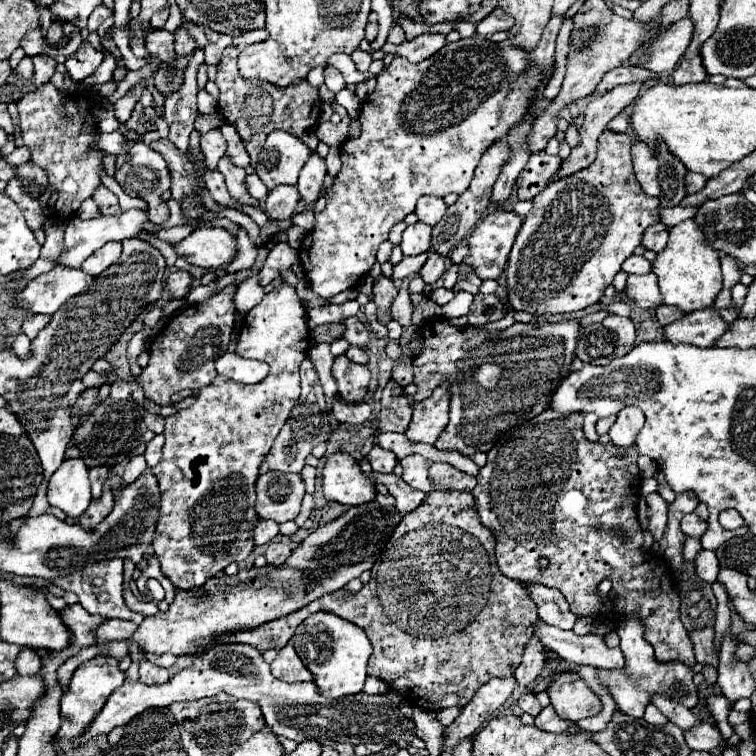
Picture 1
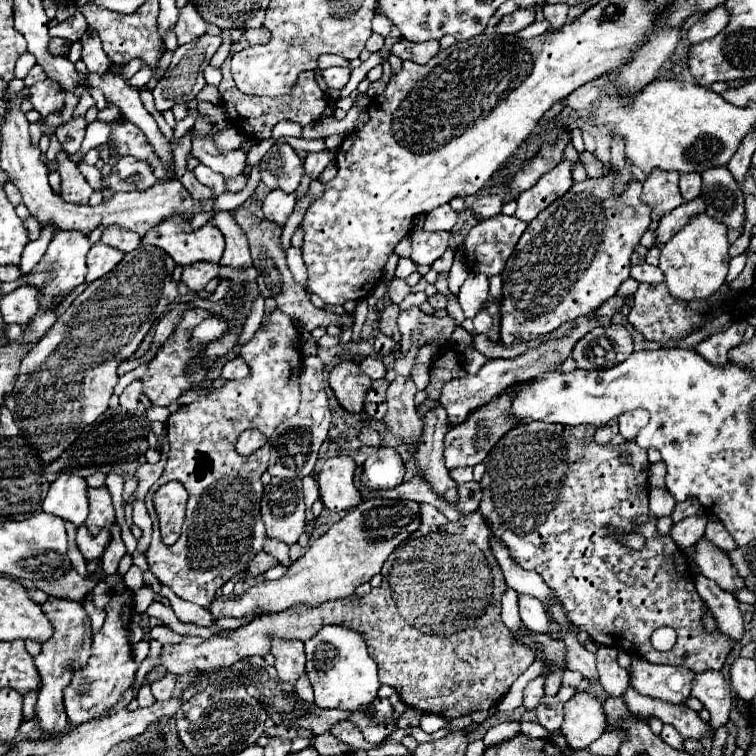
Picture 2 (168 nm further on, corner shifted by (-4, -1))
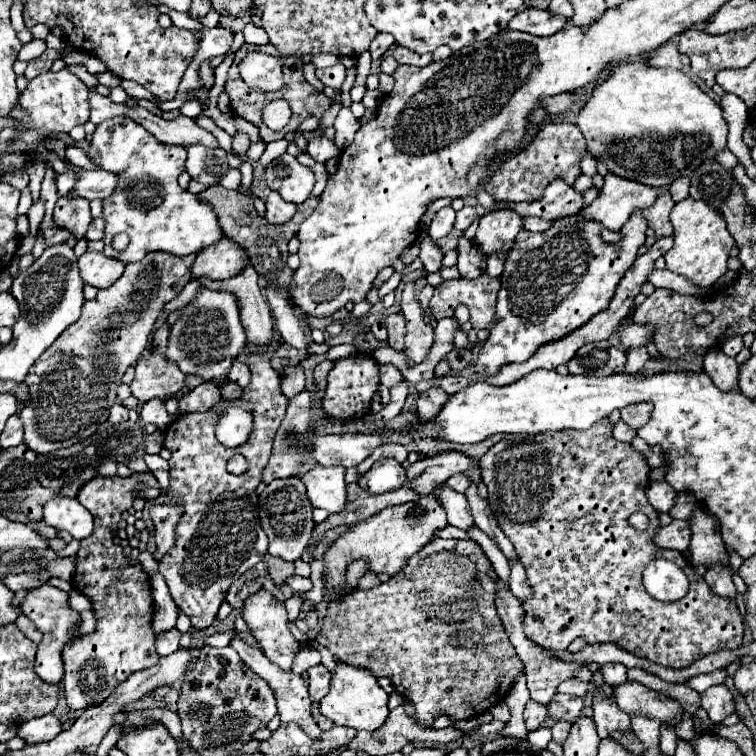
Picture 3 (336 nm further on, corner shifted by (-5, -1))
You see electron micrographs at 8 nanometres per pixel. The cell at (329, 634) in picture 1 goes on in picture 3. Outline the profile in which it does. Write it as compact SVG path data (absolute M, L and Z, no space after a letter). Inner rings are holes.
M338 663L336 673L332 673L330 693L320 701L320 713L328 717L334 725L346 725L356 731L376 731L388 719L388 693L378 685L376 677L354 669L348 663Z

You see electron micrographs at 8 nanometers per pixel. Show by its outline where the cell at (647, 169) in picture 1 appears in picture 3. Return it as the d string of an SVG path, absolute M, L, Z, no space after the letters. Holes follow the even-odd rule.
M664 191L658 201L652 205L650 211L642 211L642 217L648 221L648 227L656 233L656 237L668 237L674 233L670 223L670 211L674 207L674 201L668 191Z

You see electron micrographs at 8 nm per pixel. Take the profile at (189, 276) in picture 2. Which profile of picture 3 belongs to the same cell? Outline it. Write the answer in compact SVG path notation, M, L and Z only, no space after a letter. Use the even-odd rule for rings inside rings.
M222 237L212 247L206 247L198 253L196 263L192 265L192 275L208 275L210 279L230 279L236 277L248 265L248 253L236 241Z

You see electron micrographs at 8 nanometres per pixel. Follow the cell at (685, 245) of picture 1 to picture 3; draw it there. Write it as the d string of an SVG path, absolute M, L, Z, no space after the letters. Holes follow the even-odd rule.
M688 197L674 205L670 221L674 225L674 247L664 255L666 269L692 279L700 287L714 285L728 271L726 261L734 247L734 239L726 229L722 213L704 201L694 201Z

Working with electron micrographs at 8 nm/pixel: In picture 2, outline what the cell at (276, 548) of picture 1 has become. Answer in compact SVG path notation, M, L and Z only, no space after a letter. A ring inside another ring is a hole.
M261 551L261 553L255 555L255 559L249 563L247 573L249 573L249 575L259 575L259 573L265 573L265 571L267 571L269 567L273 567L273 565L281 565L281 563L277 563L277 559L271 559L269 553Z

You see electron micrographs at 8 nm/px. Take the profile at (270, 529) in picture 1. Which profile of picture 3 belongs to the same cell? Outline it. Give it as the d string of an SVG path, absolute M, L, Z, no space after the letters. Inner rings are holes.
M270 557L268 573L270 573L274 585L276 585L276 587L282 587L282 583L286 583L286 579L294 575L294 565L292 565L292 563L284 563L282 559L272 559L272 557Z

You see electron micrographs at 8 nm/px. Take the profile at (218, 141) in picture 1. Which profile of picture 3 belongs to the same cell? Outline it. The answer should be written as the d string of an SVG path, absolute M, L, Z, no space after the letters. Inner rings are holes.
M236 133L236 135L232 137L232 151L234 151L234 155L244 157L244 155L248 153L248 147L250 147L250 139L248 139L248 135L244 135L244 133Z

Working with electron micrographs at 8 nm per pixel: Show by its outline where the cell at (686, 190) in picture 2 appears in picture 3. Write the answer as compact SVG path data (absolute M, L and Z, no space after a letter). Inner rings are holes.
M686 177L676 179L676 181L670 185L670 195L672 195L672 199L674 199L674 201L686 199L686 197L688 197L688 185L690 185L690 181L688 181Z

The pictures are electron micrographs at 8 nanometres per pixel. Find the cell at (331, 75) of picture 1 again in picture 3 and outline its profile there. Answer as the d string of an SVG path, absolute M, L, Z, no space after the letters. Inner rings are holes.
M336 63L328 69L316 69L316 77L328 85L328 87L334 87L334 89L340 89L340 85L344 83L346 79L346 67L342 63Z

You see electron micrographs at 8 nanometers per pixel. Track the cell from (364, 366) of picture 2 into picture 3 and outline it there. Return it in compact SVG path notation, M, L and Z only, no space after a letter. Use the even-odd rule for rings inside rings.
M380 365L380 379L382 379L382 385L386 385L388 389L404 381L402 373L394 365Z

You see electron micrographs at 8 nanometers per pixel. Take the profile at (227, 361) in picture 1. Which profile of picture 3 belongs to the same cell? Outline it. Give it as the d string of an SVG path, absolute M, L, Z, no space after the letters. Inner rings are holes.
M236 361L232 365L232 371L230 371L230 381L244 389L250 383L250 369L248 369L248 365L242 363L242 361Z

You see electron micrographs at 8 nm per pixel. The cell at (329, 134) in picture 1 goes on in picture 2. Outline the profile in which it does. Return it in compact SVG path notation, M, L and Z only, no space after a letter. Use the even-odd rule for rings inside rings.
M283 139L283 141L289 141L291 147L295 147L297 151L299 149L305 149L305 151L323 151L325 149L325 141L323 139Z

